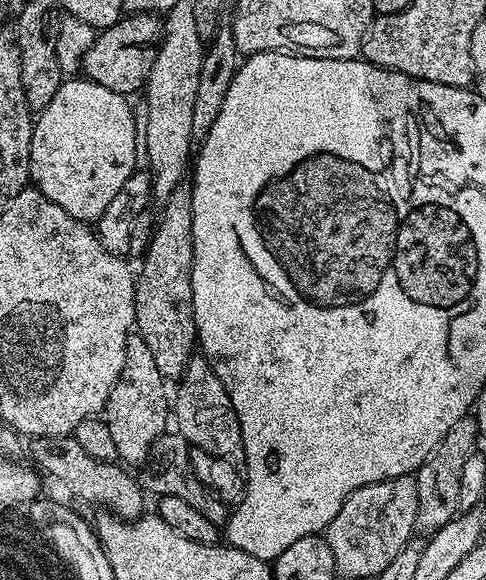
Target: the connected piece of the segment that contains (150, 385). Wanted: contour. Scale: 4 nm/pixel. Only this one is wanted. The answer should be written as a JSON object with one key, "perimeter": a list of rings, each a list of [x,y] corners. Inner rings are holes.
{"perimeter":[[[131,333],[126,342],[124,353],[124,369],[112,389],[104,408],[106,415],[106,431],[114,442],[114,451],[123,464],[145,464],[150,446],[167,430],[168,399],[166,403],[166,387],[160,369],[156,369],[156,360],[148,350],[148,345],[136,333]]]}

